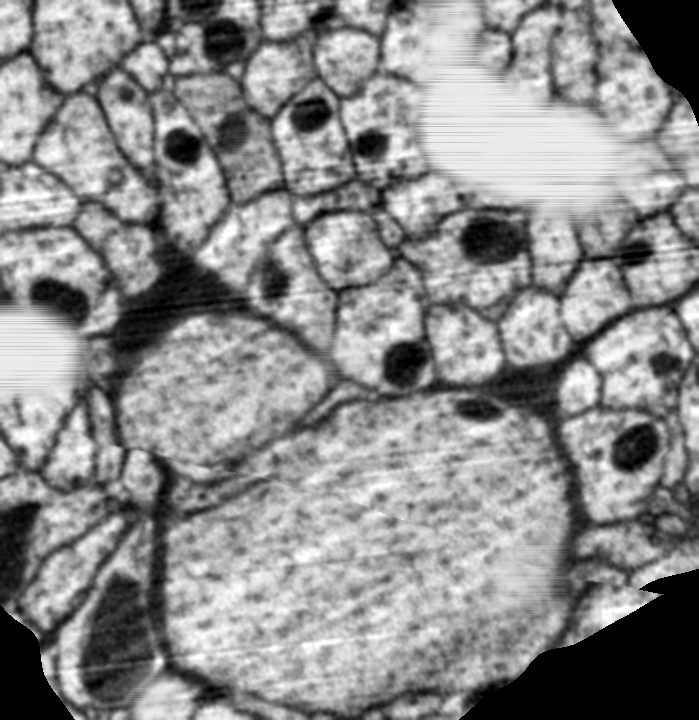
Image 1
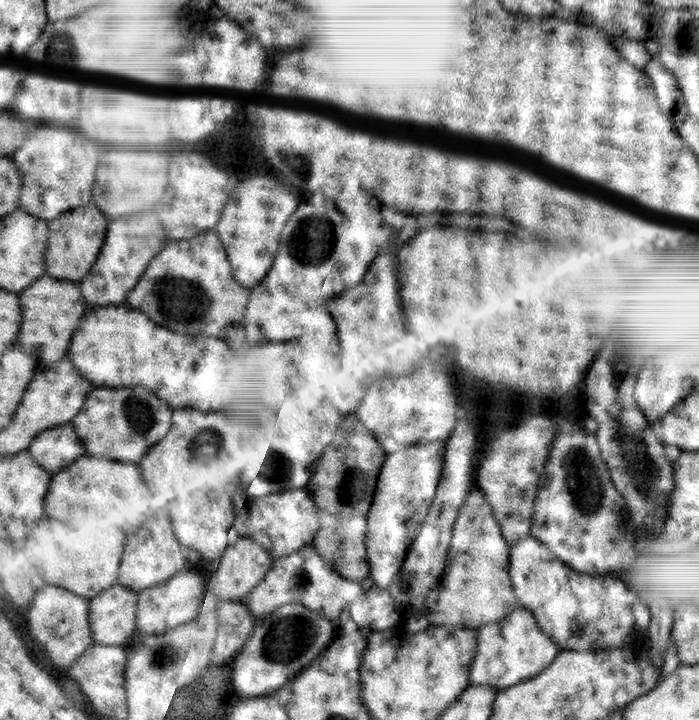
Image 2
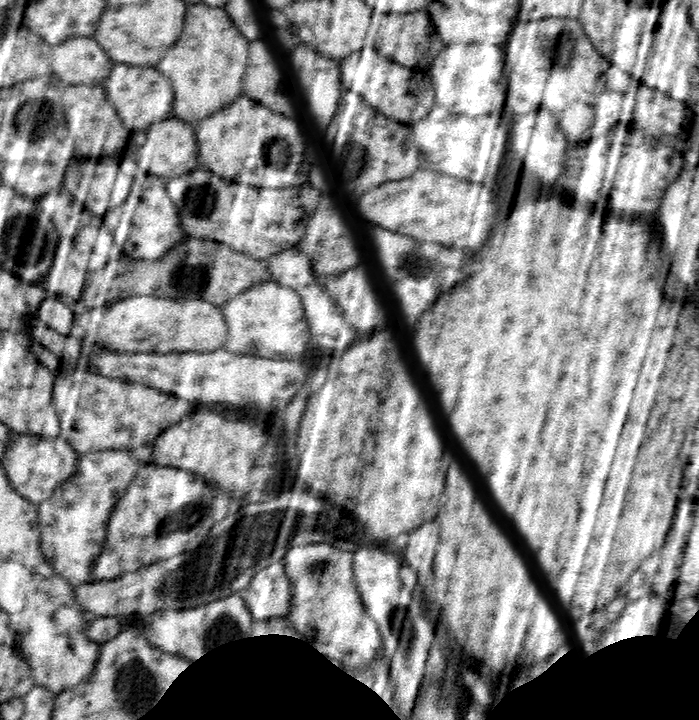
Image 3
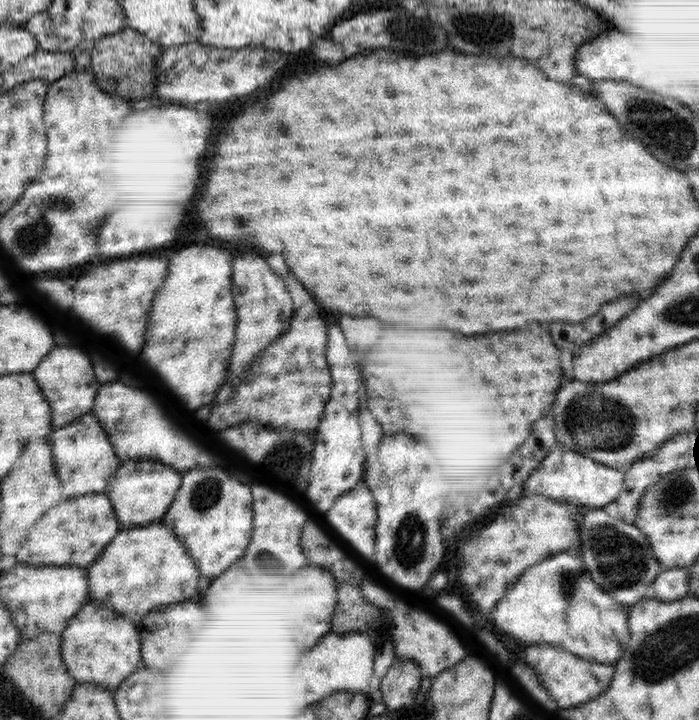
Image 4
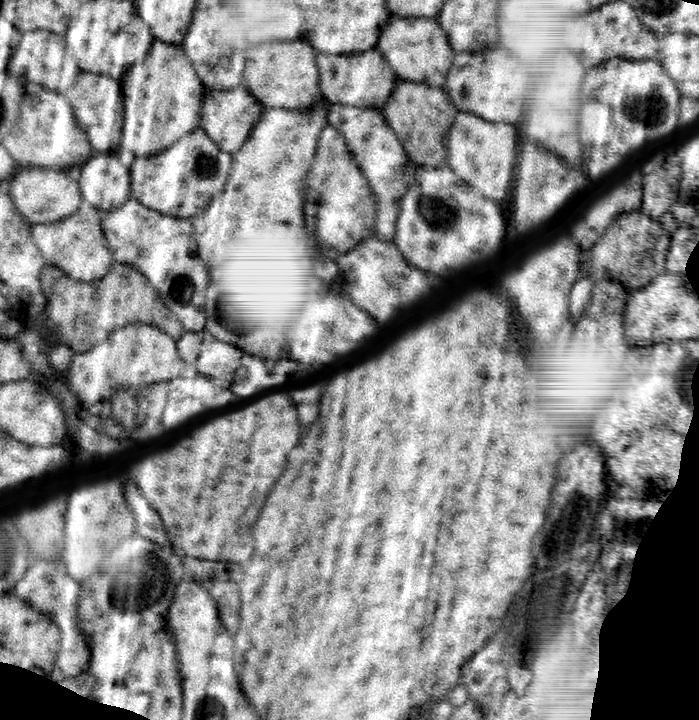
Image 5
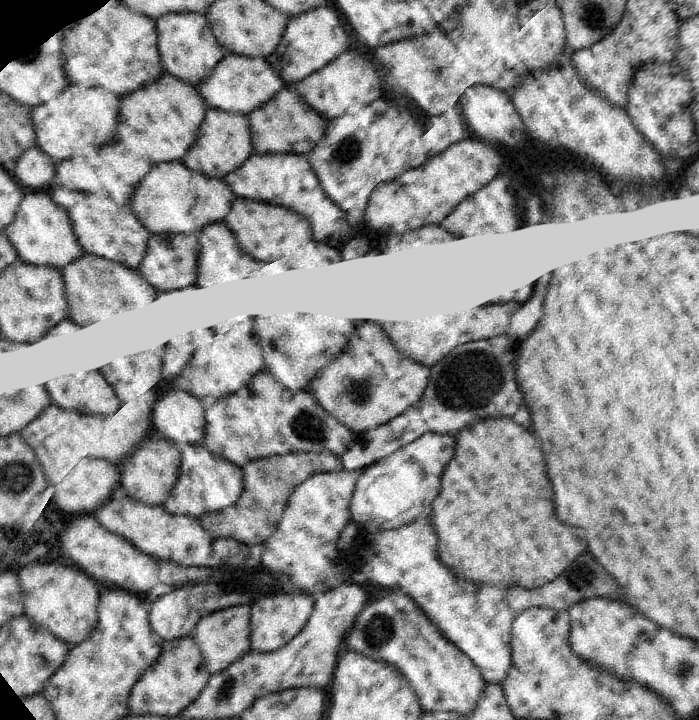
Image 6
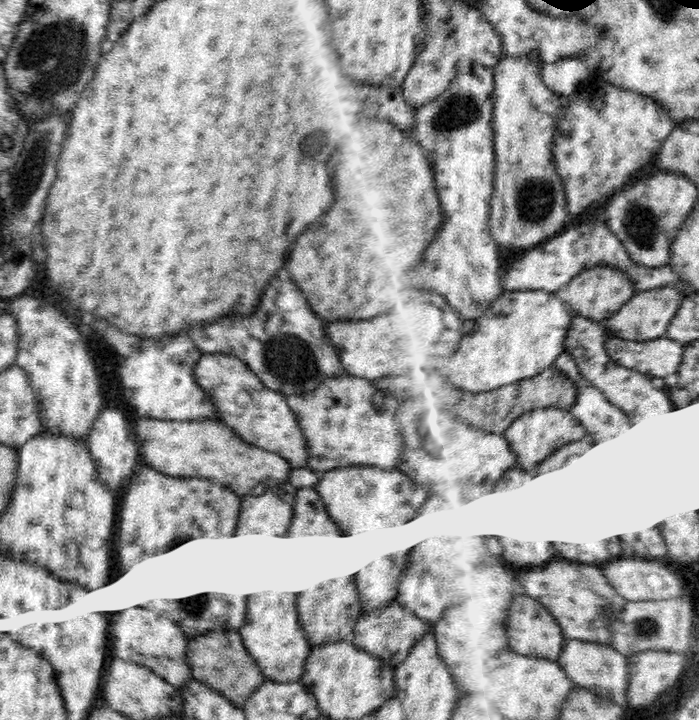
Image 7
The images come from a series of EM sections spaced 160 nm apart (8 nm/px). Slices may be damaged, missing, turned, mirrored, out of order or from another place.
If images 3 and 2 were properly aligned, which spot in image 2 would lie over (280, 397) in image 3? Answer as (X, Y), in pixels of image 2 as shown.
(485, 411)

